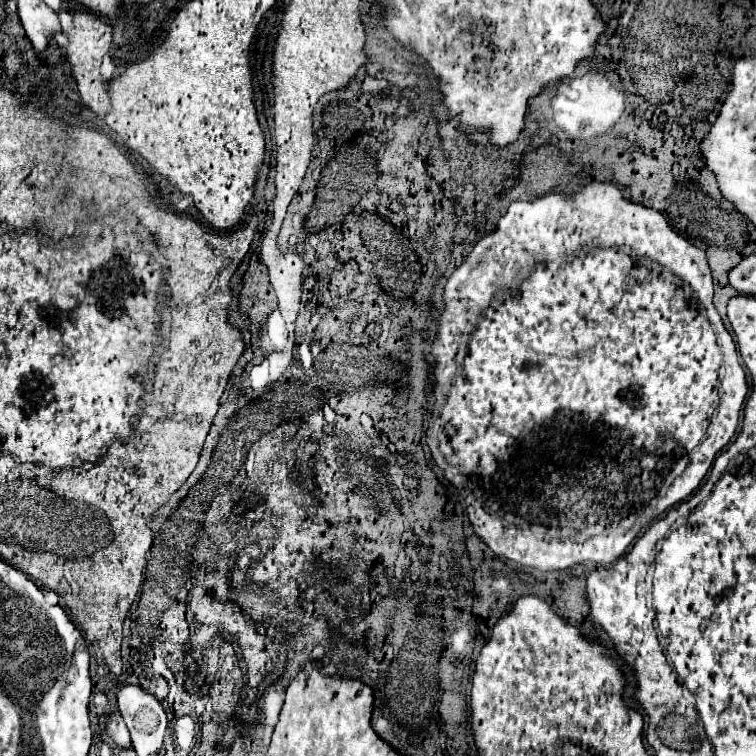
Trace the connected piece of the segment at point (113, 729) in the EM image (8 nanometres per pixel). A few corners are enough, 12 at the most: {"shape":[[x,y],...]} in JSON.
{"shape":[[118,712],[108,716],[106,732],[118,750],[132,748],[128,728]]}

